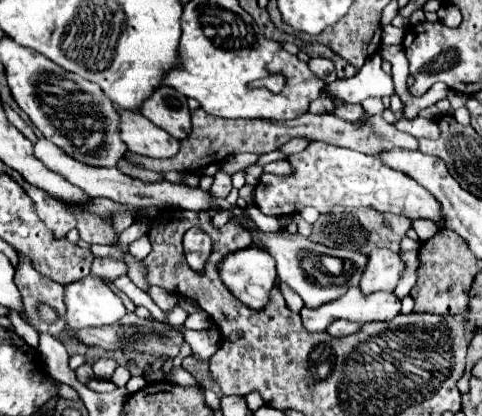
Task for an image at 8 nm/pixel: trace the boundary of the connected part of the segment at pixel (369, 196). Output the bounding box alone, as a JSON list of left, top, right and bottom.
[255,141,445,231]

